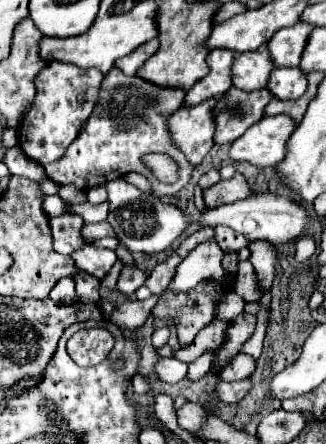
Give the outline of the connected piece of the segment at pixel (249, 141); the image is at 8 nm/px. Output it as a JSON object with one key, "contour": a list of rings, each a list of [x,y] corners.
{"contour":[[[285,113],[273,115],[273,117],[265,115],[259,123],[249,127],[245,131],[245,135],[241,135],[233,143],[229,155],[231,155],[233,161],[249,161],[251,165],[255,165],[259,169],[277,167],[277,163],[281,163],[281,159],[285,159],[285,147],[287,147],[287,141],[289,141],[289,137],[293,135],[295,129],[297,129],[297,123],[293,123],[293,119],[289,115],[285,115]]]}

